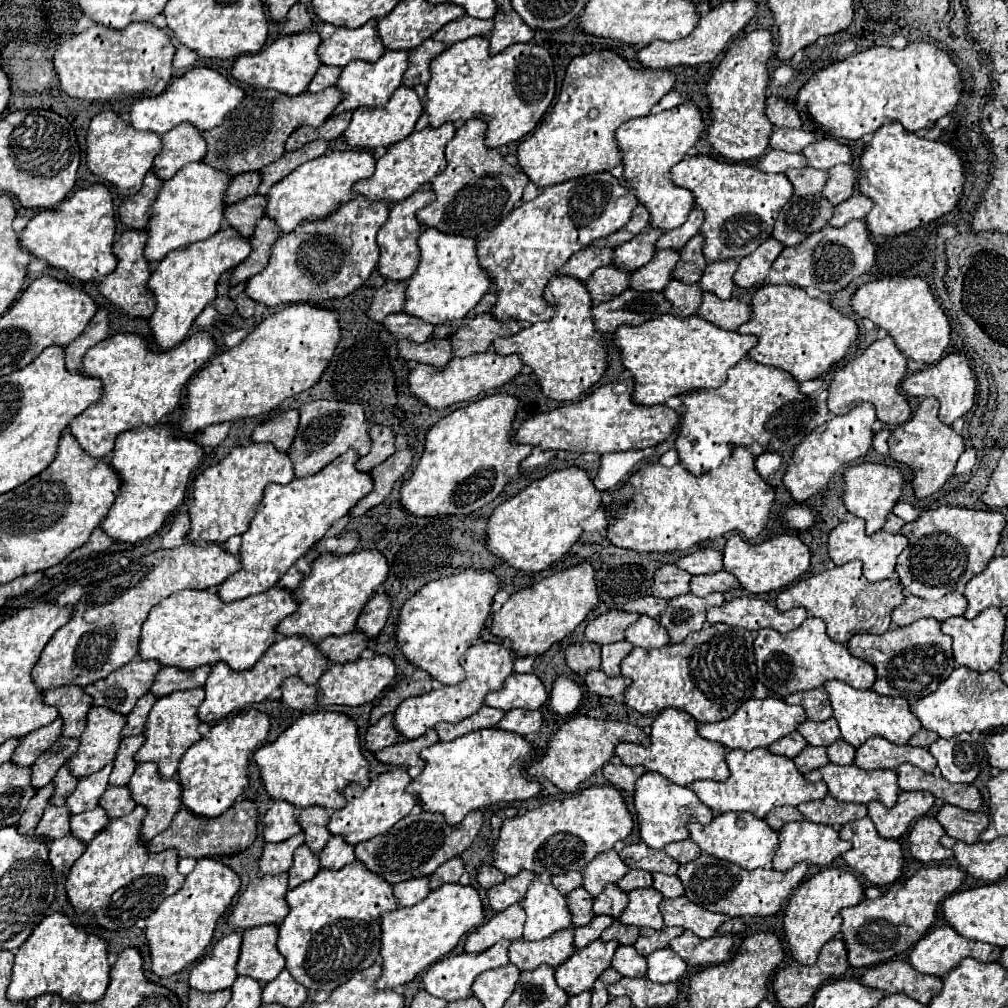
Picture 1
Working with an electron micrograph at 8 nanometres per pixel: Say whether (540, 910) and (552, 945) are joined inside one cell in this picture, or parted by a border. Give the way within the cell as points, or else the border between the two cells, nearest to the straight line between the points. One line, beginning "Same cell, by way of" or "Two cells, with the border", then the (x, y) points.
Two cells, with the border (522, 939), (528, 941), (542, 940), (543, 938), (547, 938), (547, 936), (551, 936), (553, 932), (563, 931), (564, 929), (572, 927)

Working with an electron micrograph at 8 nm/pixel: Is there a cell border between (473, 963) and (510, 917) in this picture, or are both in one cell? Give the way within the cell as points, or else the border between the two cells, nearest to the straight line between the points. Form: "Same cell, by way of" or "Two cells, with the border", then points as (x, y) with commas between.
Two cells, with the border (465, 952), (479, 953), (490, 948), (499, 940), (507, 939), (510, 941)

